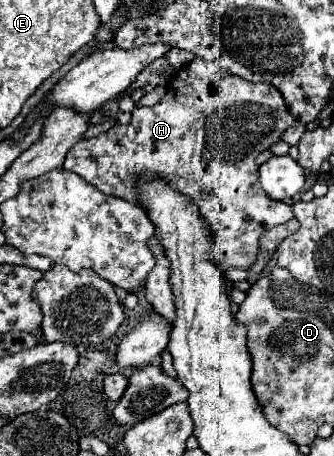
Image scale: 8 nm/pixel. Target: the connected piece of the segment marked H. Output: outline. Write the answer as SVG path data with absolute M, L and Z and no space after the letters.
M195 58L173 76L173 80L165 88L165 96L161 98L161 102L157 102L155 106L135 104L131 124L117 124L95 138L79 142L67 154L63 168L79 174L103 194L117 196L137 206L141 204L137 202L139 192L135 190L135 182L143 174L165 180L169 186L177 188L183 196L191 198L199 206L201 216L213 232L215 248L211 256L219 270L225 272L229 266L247 270L257 258L259 236L265 230L271 230L273 226L279 226L293 218L291 206L287 206L285 202L273 202L269 200L269 196L265 196L259 184L259 166L255 158L261 152L269 150L275 142L279 142L283 132L295 122L297 120L289 114L287 102L273 84L247 82L239 76L223 72L215 62Z

